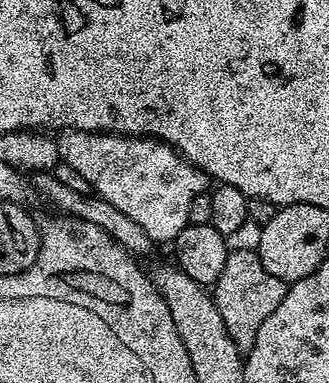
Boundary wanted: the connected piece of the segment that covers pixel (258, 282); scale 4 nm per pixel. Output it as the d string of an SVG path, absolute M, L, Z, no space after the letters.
M228 251L225 258L225 270L221 270L221 278L213 285L213 295L217 310L221 310L221 322L225 322L225 330L229 330L229 338L233 338L233 346L246 353L253 350L253 342L257 342L257 330L261 330L261 322L277 310L281 298L285 298L289 284L281 278L273 278L265 266L261 266L258 251Z

